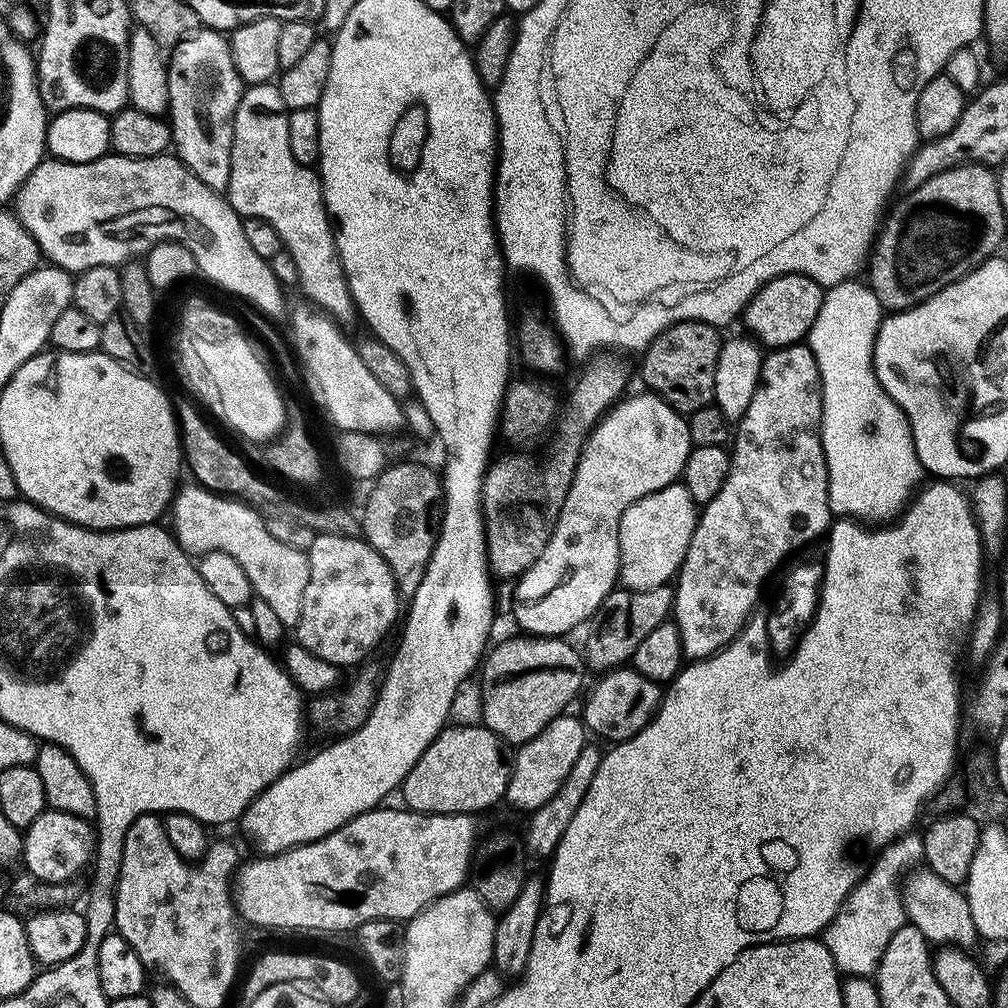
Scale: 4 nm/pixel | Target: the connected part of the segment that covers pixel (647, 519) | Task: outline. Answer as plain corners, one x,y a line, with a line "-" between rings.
677,482
634,502
624,511
618,526
620,543
619,583
630,590
654,590
654,586
669,583
679,573
690,546
690,538
696,529
698,505
690,498
690,490
682,482

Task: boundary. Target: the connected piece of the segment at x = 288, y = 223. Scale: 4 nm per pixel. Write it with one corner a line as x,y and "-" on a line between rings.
275,83
245,87
234,118
226,199
241,218
262,218
278,230
284,251
289,252
298,265
299,291
304,291
308,295
305,297
333,320
349,326
357,323
358,313
340,255
336,252
334,224
324,207
324,190
319,175
290,154
289,111

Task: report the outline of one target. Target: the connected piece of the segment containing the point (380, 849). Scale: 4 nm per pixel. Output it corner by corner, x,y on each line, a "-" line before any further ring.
388,807
372,808
361,816
355,816
353,820
348,820
338,830
334,830
309,844
297,844
296,847
285,852
260,854
255,857
257,860
252,860
249,864
248,861
241,863
234,877
234,903
237,913
243,919
245,916
250,923
257,924
260,928
313,928
316,932
344,932
347,928
359,929
361,924
371,920
407,922
438,898
455,892
457,888
465,887
473,865
474,853
478,847
478,839
476,840
477,817
472,814
464,814
459,818
452,814
428,815
424,812
405,810
403,807
400,807
401,809

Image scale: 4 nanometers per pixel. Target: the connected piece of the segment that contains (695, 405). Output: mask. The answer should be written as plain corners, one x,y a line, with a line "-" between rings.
683,320
670,324
658,335
652,337
650,346
644,349
640,364
640,376
644,379
643,387
655,392
667,402
675,412
691,414
709,407
714,401
714,370
718,370
718,354
722,343
721,329
714,324
701,320

